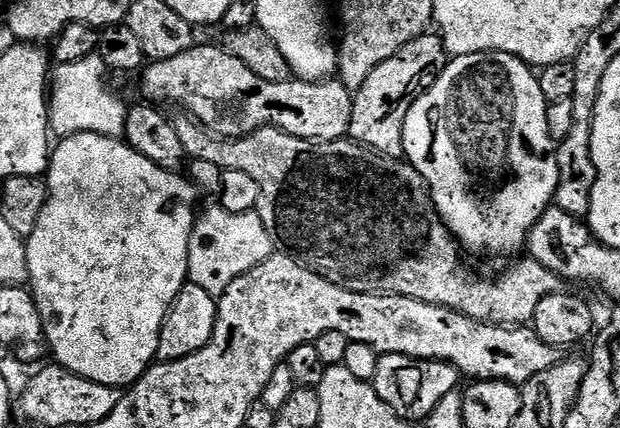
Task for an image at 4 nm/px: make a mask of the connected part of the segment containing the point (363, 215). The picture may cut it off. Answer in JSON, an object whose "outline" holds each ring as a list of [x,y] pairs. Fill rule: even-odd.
{"outline":[[[181,115],[181,118],[176,118],[175,124],[179,139],[183,139],[183,147],[186,154],[193,161],[213,163],[222,171],[226,169],[244,171],[246,175],[251,175],[251,179],[255,179],[255,183],[259,183],[259,199],[257,200],[255,212],[263,219],[263,227],[267,227],[267,235],[271,235],[274,246],[280,252],[289,254],[289,256],[294,257],[297,262],[305,266],[305,268],[310,269],[315,275],[325,277],[331,283],[335,283],[347,291],[370,293],[371,295],[379,295],[381,297],[419,299],[423,303],[442,305],[448,309],[453,309],[456,313],[461,313],[465,317],[475,319],[484,325],[496,325],[498,327],[528,326],[535,315],[535,307],[539,307],[539,303],[543,303],[543,299],[547,299],[547,295],[562,292],[563,282],[561,278],[556,277],[550,269],[543,267],[538,261],[532,259],[524,259],[525,261],[518,260],[516,262],[516,264],[518,263],[517,269],[503,274],[502,277],[495,278],[494,281],[472,281],[461,270],[462,250],[459,248],[457,240],[453,238],[452,233],[442,223],[441,216],[439,216],[437,209],[433,205],[433,198],[429,196],[429,188],[423,179],[423,175],[419,175],[419,171],[415,171],[415,167],[404,159],[384,157],[382,153],[367,151],[365,146],[357,144],[352,139],[314,143],[311,141],[301,141],[297,137],[287,135],[281,129],[257,129],[253,133],[249,133],[246,137],[218,139],[212,133],[202,129],[196,121],[190,119],[188,116]]]}

